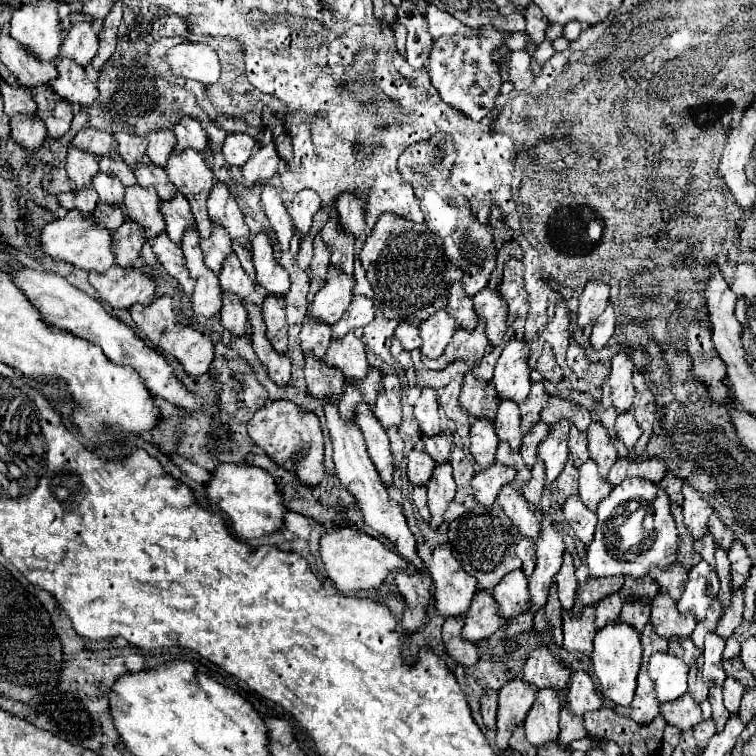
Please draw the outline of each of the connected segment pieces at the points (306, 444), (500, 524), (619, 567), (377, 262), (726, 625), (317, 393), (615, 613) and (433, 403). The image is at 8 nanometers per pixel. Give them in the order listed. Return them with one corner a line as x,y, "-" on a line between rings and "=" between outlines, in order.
271,401
263,405
247,423
247,431
251,439
265,449
265,453
283,469
297,473
299,481
305,485
315,487
323,481
325,469
321,469
323,463
323,433
319,425
319,417
311,411
305,411
293,401
=
493,503
491,509
485,509
483,505
473,505
459,519
449,523
447,535
451,537
449,541
453,543
453,555
457,557
461,567
479,583
487,583
489,591
503,579
503,575
521,567
521,559
515,555
521,533
517,533
515,525
509,521
509,517
505,517
503,509
497,503
=
629,477
629,479
621,481
617,487
613,487
613,491
601,501
601,505
597,507
597,515
599,515
599,521
597,521
597,527
595,527
595,537
593,537
593,541
587,545
587,567
589,567
591,577
631,575
631,577
639,579
639,577
643,577
643,575
649,571
651,565
659,565
661,569
665,569
665,567
669,567
669,565
675,561
675,557
677,557
677,527
675,527
673,515
671,515
671,511
669,511
669,495
667,495
659,485
655,485
655,483
651,483
651,481
643,479
643,477
=
383,213
371,235
367,237
361,263
367,271
367,279
379,295
381,311
387,319
395,321
425,321
435,311
445,309
449,297
449,285
463,277
461,269
445,257
441,239
425,225
397,217
395,213
=
733,589
733,599
729,609
723,611
719,625
717,625
717,635
723,639
729,639
731,633
741,625
743,621
743,589
=
309,353
305,355
305,359
305,381
309,393
317,399
339,401
345,383
341,371
325,365
323,361
317,361
317,357
309,357
=
611,593
603,601
599,601
597,603
597,619
595,619
597,629
603,629
609,621
617,621
621,607
623,607
621,593
=
423,387
421,389
421,397
415,403
415,419
419,421
419,427
425,435
433,435
439,433
439,403
437,403
437,395
435,389

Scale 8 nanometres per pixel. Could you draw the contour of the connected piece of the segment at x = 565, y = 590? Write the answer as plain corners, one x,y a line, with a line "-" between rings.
565,551
563,553
563,563
559,573
555,575
557,587
559,587
559,601
563,611
569,611
573,607
573,599
575,599
575,589
577,589
577,577
575,577
575,567
573,567
573,559
571,553

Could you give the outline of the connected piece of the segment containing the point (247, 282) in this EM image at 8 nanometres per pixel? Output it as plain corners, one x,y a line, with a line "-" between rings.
229,253
229,257
225,259
225,265
219,273
219,281
221,281
221,289
223,291
233,291
237,293
243,301
249,301
249,303
255,303
255,305
261,305
263,299
265,299
265,293
259,291
251,279
247,277
247,273
243,271
241,263
237,261
237,255
235,253

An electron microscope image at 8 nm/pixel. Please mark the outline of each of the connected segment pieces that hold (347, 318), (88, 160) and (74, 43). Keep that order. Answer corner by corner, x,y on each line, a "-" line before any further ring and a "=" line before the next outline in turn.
353,295
353,301
351,301
347,313
331,327
331,337
339,339
349,331
357,331
359,327
365,327
367,323
373,321
373,315
375,315
373,301
363,295
=
77,147
67,149
67,159
65,159
65,169
69,179
75,183
75,189
85,189
91,185
91,177
99,173
97,157
93,153
87,153
=
79,21
69,29
67,37
63,39
59,55
73,59
81,67
87,67
95,57
97,49
99,49
99,41
97,41
97,35
93,33
91,23

